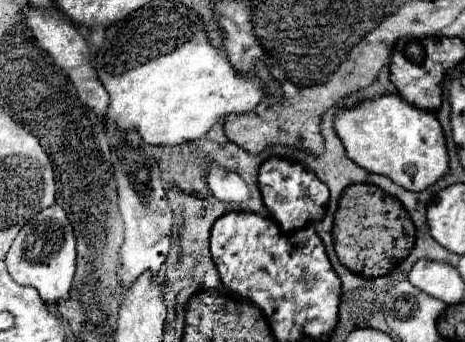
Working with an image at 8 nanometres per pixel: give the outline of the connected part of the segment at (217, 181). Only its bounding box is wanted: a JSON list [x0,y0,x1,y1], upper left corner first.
[208,167,250,205]

